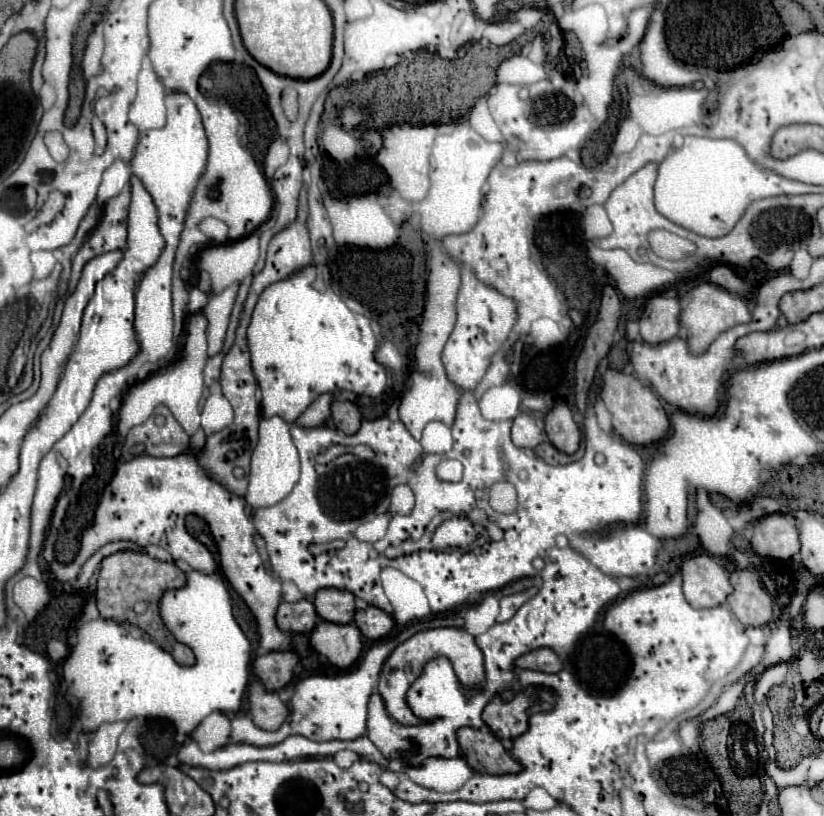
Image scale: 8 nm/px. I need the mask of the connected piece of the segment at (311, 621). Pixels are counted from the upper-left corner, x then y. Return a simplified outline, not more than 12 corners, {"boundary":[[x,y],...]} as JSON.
{"boundary":[[309,600],[281,602],[283,632],[311,632],[319,622]]}

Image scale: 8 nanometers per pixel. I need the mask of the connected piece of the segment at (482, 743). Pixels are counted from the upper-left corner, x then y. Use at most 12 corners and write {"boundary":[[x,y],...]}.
{"boundary":[[487,728],[457,732],[475,772],[517,774],[523,766]]}

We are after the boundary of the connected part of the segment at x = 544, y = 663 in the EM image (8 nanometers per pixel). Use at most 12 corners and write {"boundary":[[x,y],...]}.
{"boundary":[[551,648],[517,658],[515,666],[555,674],[563,660]]}

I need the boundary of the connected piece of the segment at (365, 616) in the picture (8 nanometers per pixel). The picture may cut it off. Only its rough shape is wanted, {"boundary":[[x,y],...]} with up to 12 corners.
{"boundary":[[377,606],[357,610],[353,622],[371,640],[387,636],[393,616]]}

